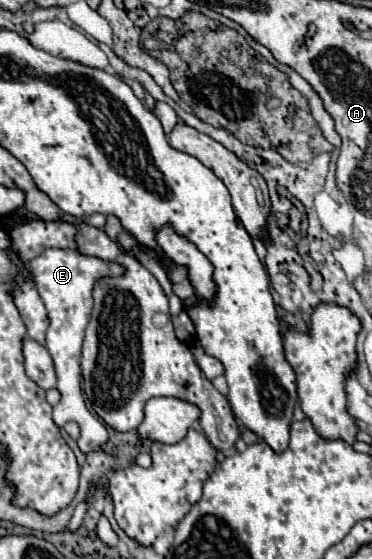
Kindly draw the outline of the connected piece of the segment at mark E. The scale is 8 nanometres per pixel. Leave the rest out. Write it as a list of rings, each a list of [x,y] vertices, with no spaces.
[[[47,248],[41,256],[33,258],[29,262],[31,272],[35,276],[37,292],[47,308],[49,314],[49,330],[47,330],[47,350],[55,362],[57,372],[57,390],[61,392],[61,402],[53,408],[53,422],[63,428],[65,422],[73,420],[81,428],[81,436],[77,440],[83,454],[89,454],[91,450],[101,450],[109,442],[109,432],[105,424],[93,416],[83,398],[81,390],[81,346],[87,322],[91,320],[91,308],[93,308],[93,286],[99,278],[113,278],[123,276],[125,270],[119,262],[107,262],[97,256],[79,254],[79,250],[67,250],[67,248]]]

